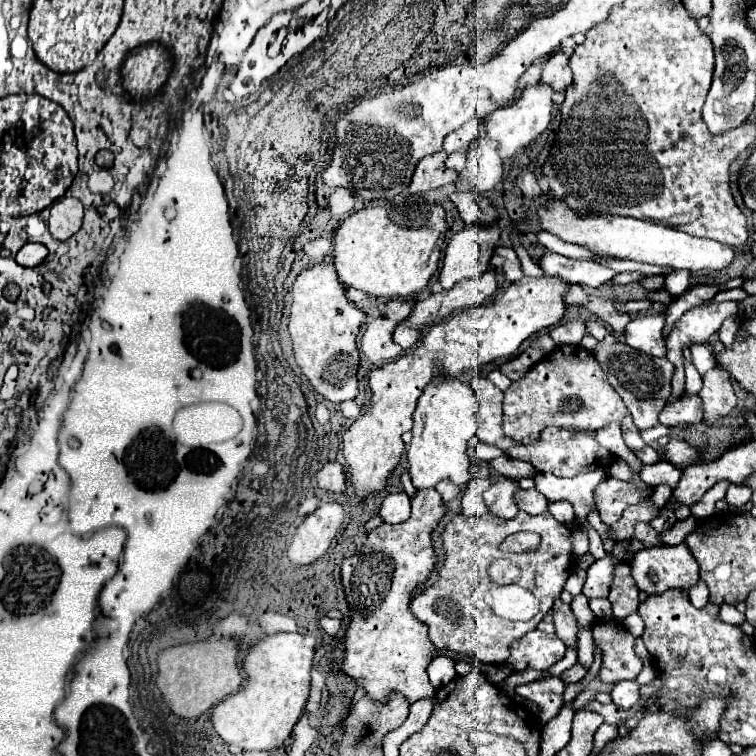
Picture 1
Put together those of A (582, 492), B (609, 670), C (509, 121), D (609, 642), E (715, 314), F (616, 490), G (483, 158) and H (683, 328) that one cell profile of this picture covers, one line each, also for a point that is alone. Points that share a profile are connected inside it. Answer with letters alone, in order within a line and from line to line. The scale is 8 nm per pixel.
A
B D
C
E H
F
G

